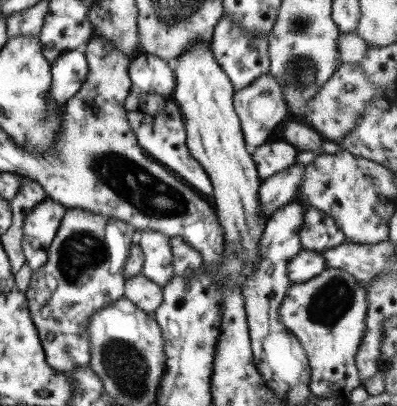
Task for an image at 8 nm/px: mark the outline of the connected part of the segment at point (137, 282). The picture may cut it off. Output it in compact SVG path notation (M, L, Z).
M142 273L125 278L124 297L135 303L141 311L153 315L163 301L162 287Z

